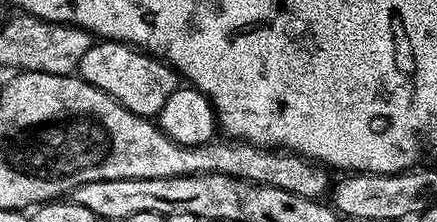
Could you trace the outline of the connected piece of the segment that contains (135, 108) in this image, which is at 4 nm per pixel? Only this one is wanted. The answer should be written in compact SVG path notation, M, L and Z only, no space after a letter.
M111 40L93 41L89 51L82 56L78 77L86 84L109 94L130 112L149 120L159 115L162 104L166 104L170 92L174 92L178 85L176 71L161 58L155 58L134 46L127 46L125 42Z

